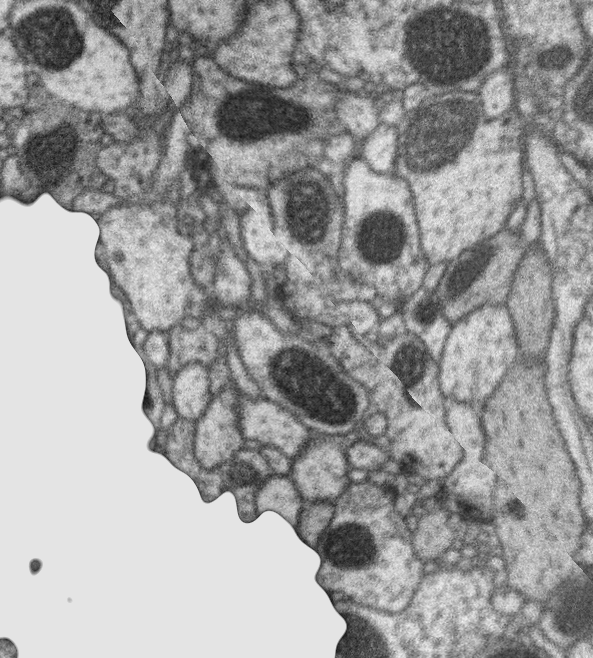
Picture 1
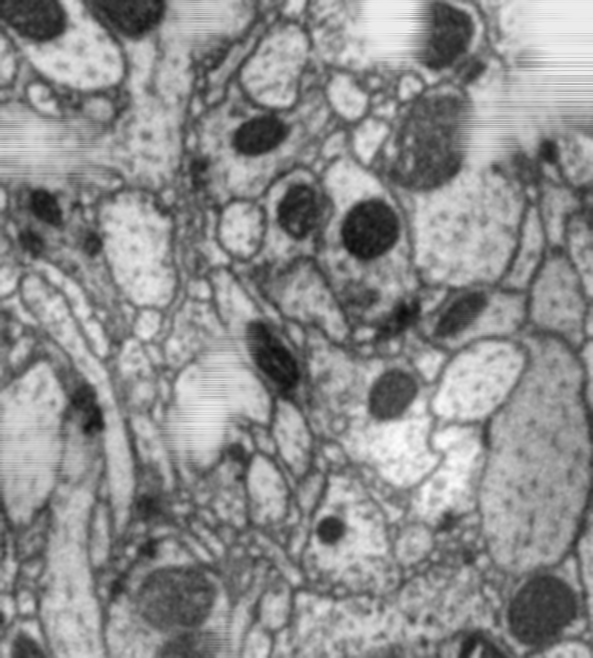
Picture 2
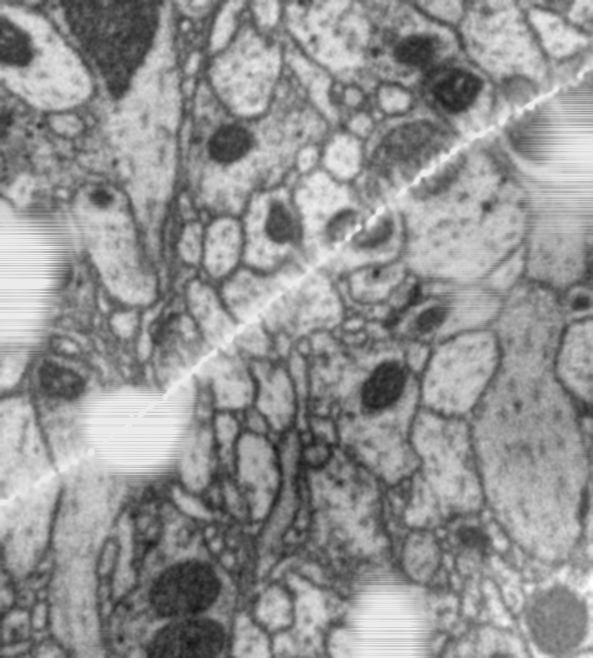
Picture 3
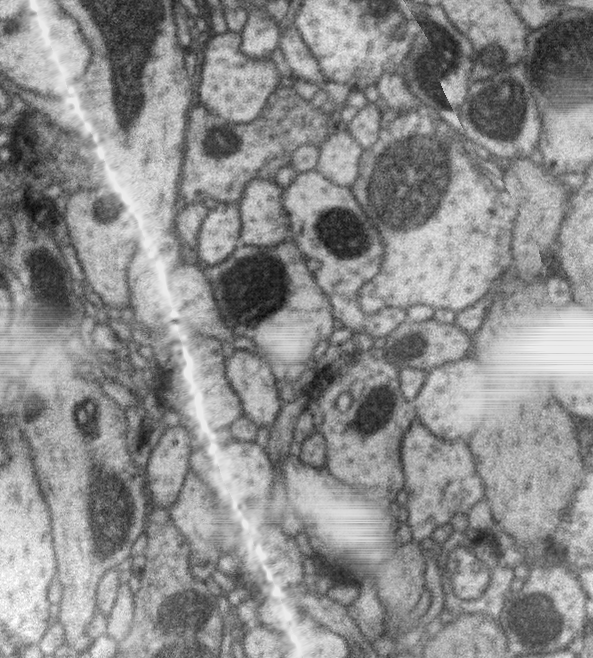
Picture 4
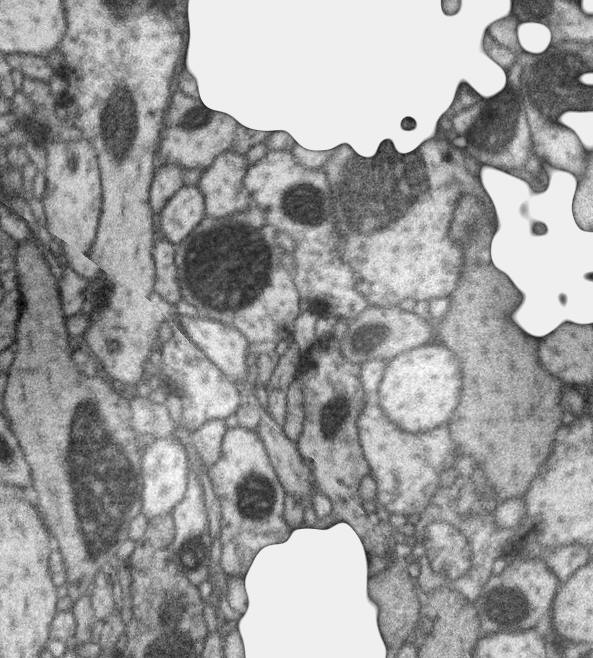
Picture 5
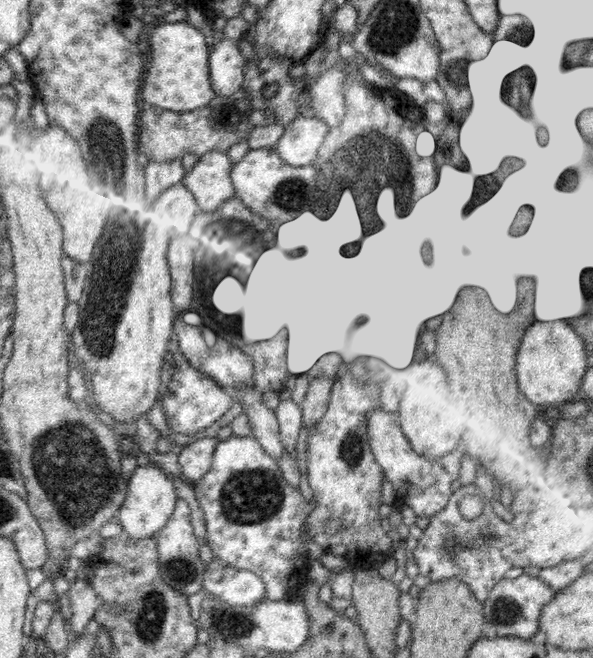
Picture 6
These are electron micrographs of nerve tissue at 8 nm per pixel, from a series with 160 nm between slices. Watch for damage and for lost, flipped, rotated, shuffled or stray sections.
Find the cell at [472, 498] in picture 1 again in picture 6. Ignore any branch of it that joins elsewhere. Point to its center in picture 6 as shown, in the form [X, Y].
[426, 485]

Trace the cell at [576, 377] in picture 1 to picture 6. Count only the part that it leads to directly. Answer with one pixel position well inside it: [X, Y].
[551, 367]

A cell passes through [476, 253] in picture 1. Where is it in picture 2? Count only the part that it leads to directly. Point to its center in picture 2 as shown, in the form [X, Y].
[485, 312]

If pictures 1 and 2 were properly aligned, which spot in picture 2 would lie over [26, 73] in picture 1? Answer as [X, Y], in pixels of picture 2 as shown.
[23, 51]

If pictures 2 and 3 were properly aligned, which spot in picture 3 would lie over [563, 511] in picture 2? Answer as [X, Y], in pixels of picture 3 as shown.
[573, 512]

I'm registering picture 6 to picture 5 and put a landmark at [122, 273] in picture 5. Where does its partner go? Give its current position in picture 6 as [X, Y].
[145, 282]

